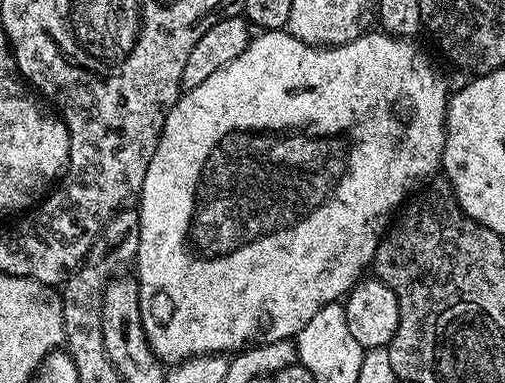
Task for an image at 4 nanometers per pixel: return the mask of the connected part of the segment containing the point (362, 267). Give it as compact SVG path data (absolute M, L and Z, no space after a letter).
M262 31L251 40L249 48L241 56L216 71L216 75L208 75L200 87L187 89L179 96L166 116L152 163L148 163L148 171L144 175L140 198L142 214L138 217L136 230L137 300L141 305L146 340L158 357L177 363L205 352L223 354L228 349L241 351L253 345L297 338L320 307L345 298L358 284L371 268L378 244L385 237L400 206L419 188L417 185L425 177L443 168L448 104L446 85L438 78L433 63L413 45L413 40L405 36L391 36L385 31L377 32L363 32L361 37L347 45L319 47L304 43L286 31Z

